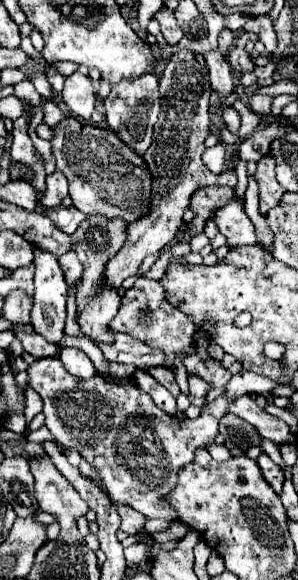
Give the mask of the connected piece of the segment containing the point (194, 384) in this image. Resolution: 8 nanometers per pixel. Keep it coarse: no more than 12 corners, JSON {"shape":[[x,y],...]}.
{"shape":[[197,376],[188,377],[193,396],[206,397],[209,385]]}

